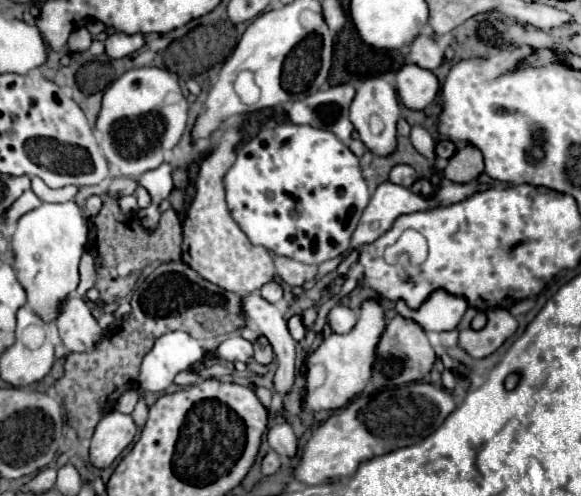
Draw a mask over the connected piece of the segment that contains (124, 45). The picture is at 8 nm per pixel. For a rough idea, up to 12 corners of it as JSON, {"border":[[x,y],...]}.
{"border":[[115,31],[105,39],[109,57],[121,59],[141,49],[141,33]]}

